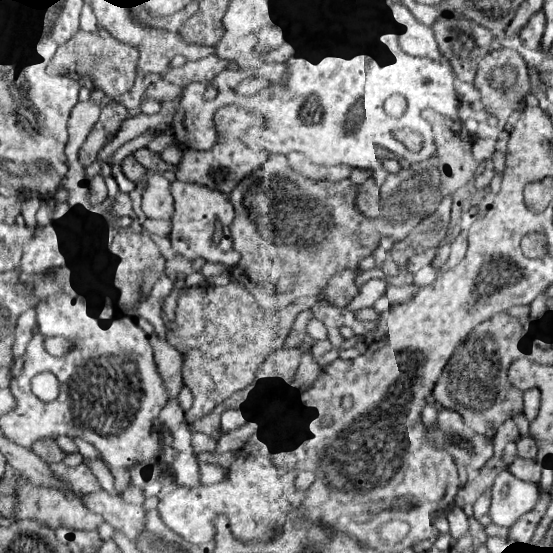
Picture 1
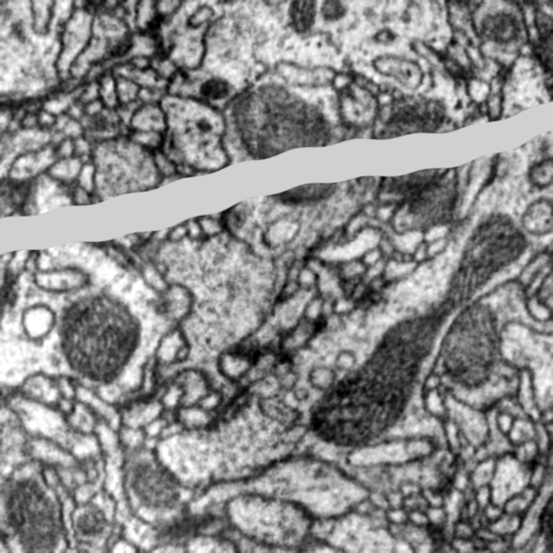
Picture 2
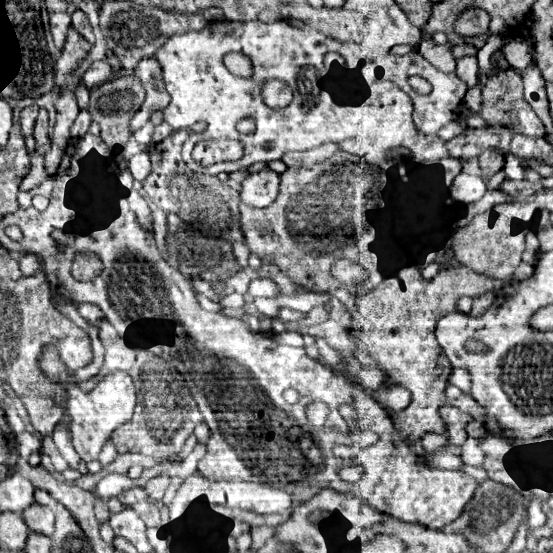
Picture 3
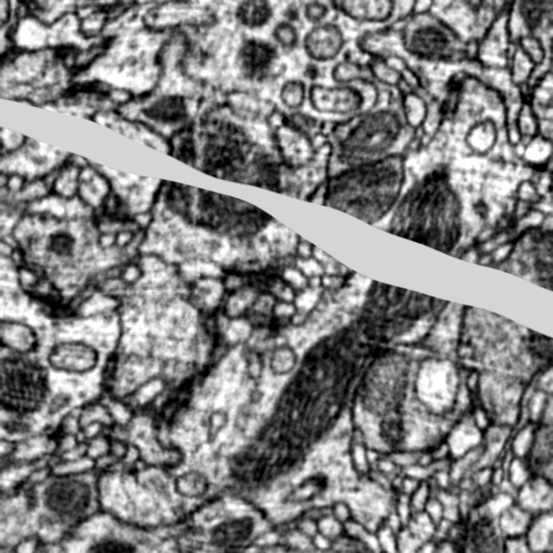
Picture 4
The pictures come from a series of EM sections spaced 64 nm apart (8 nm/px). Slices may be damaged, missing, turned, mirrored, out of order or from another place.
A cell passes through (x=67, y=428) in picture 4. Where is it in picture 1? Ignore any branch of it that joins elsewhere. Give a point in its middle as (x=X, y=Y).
(x=224, y=335)

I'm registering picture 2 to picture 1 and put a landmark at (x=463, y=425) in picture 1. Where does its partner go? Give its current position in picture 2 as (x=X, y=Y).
(x=460, y=399)

